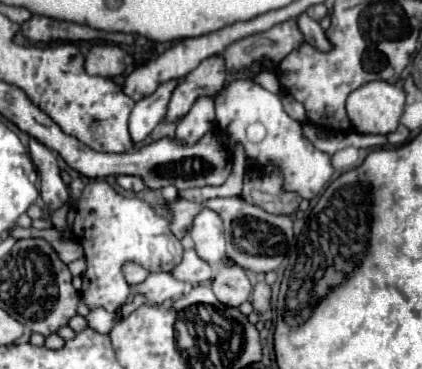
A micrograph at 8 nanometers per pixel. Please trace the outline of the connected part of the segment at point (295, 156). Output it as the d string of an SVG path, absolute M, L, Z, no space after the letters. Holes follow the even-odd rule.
M233 80L221 92L217 92L217 126L229 136L229 144L241 142L245 146L247 160L253 160L257 164L267 164L261 166L263 170L271 170L277 166L283 172L285 190L297 192L301 198L315 198L321 188L329 182L329 176L333 176L333 166L329 160L329 154L317 150L303 134L301 124L287 116L283 110L281 98L277 94L267 92L255 82L249 80ZM251 124L261 124L265 128L265 138L259 142L253 142L247 138L247 128Z

